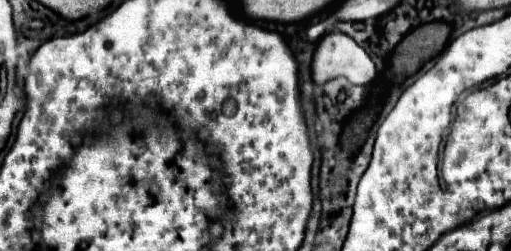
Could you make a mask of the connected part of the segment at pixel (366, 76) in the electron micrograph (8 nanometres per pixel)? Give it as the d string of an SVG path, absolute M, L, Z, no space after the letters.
M340 31L324 35L316 47L314 59L312 59L312 79L314 83L322 85L328 79L334 79L338 75L344 75L350 79L350 83L354 85L364 85L364 87L372 87L374 83L380 81L380 73L376 69L376 65L372 63L370 57L364 57L364 49L352 49L352 39Z

